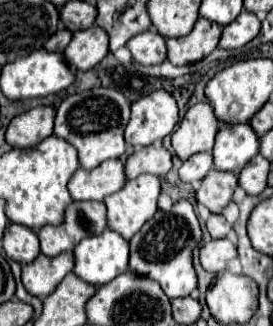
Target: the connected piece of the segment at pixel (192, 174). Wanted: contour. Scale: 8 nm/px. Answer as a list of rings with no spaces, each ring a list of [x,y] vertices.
[[[200,152],[200,154],[194,154],[190,156],[182,168],[180,168],[180,180],[182,182],[196,182],[196,180],[202,180],[208,170],[212,168],[212,154],[210,152]]]

